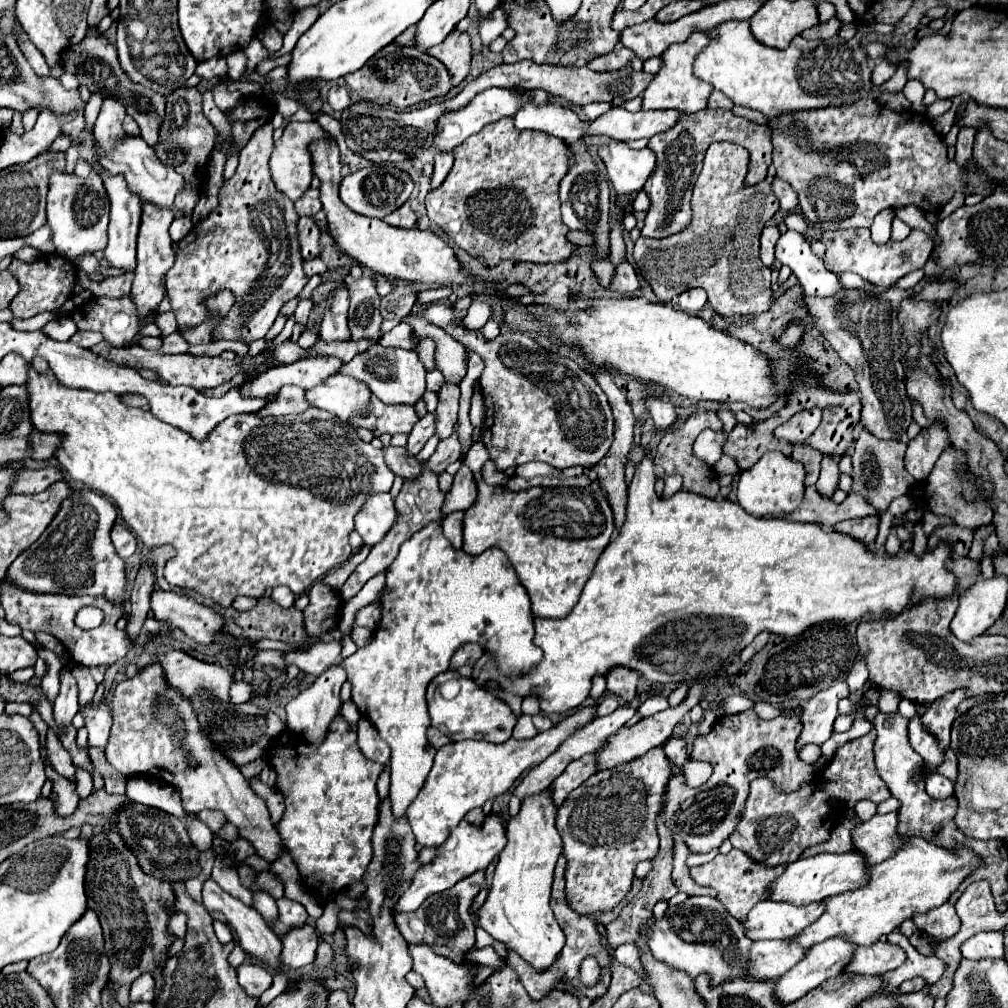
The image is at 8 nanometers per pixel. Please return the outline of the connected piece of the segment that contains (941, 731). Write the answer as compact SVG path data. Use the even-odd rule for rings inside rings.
M954 690L952 694L934 700L928 706L928 710L922 714L922 722L932 730L942 750L946 750L950 744L950 726L956 718L956 708L966 698L968 698L966 690Z

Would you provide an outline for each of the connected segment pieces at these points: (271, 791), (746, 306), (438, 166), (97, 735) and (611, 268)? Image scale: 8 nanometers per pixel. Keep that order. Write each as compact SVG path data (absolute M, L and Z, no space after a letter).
M252 778L252 780L250 780L250 786L252 786L252 789L257 795L265 800L270 812L271 821L274 826L277 826L285 810L282 794L274 788L263 784L259 778Z
M718 142L712 144L704 158L702 174L698 176L692 192L692 222L690 226L674 236L668 238L640 238L634 246L634 260L640 274L652 286L656 298L660 302L670 302L674 296L682 294L688 288L704 288L708 292L708 302L716 314L730 318L730 316L748 316L754 314L754 308L762 308L762 312L770 310L774 304L774 296L770 290L770 268L764 266L758 258L760 250L760 232L766 222L778 210L776 196L768 182L758 182L754 186L744 186L746 166L748 166L748 152L732 142Z
M436 152L436 156L434 156L434 174L432 174L432 188L438 188L444 182L444 178L448 176L452 164L454 164L452 152Z
M102 700L98 706L80 706L80 710L86 716L86 730L90 734L90 742L92 746L100 748L102 752L108 746L108 738L110 738L110 726L112 726L112 716L110 710L106 706L106 702Z
M593 259L591 262L591 268L599 278L601 284L605 288L609 288L612 276L615 272L615 266L609 261L600 261Z

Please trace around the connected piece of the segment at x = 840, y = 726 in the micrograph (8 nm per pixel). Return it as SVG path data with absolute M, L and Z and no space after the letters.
M850 712L850 714L840 714L834 722L834 730L838 732L844 732L844 730L850 730L850 726L854 724L856 720L856 712Z

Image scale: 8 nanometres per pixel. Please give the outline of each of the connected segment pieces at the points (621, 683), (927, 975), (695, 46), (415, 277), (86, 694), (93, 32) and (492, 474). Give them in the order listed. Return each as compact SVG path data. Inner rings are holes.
M616 666L606 674L606 688L630 702L636 696L638 678L640 678L640 674L636 674L634 670L628 670L624 666Z
M894 930L892 934L888 934L888 942L902 946L906 950L908 958L906 958L906 962L900 968L884 974L884 980L886 980L884 994L897 992L898 986L904 980L910 980L914 976L922 976L928 984L936 984L942 978L942 974L946 970L946 962L944 960L940 960L936 956L922 956L920 952L914 950L914 946L908 942L908 938L902 936L898 930Z
M694 32L686 42L682 44L672 44L664 54L664 66L662 70L654 76L654 80L650 82L650 86L644 92L644 110L666 110L666 108L676 108L676 110L684 110L684 112L698 112L704 110L708 104L708 98L712 94L712 86L708 86L708 82L700 82L700 78L694 76L694 60L696 54L702 50L702 46L708 46L710 36L704 32Z
M316 142L310 146L312 160L314 160L314 174L322 180L320 186L320 200L326 210L326 222L332 230L332 236L336 238L336 244L346 250L356 262L370 268L376 274L392 276L402 282L420 282L420 284L440 284L440 286L464 286L474 282L474 276L470 270L456 258L452 248L434 232L430 230L418 230L418 228L394 228L378 218L368 218L352 212L346 208L338 198L338 186L342 180L342 164L340 164L340 152L338 146L328 146L326 142Z
M76 664L72 668L72 676L78 682L78 698L80 698L80 702L90 702L94 692L96 692L96 688L98 688L98 684L94 682L94 678L90 674L90 668Z
M90 26L88 34L84 36L84 42L78 42L78 46L64 50L64 58L60 58L60 68L62 68L62 72L72 72L74 76L78 76L78 82L82 86L86 86L90 92L98 92L98 94L102 94L102 98L120 98L120 102L124 102L124 106L126 106L126 114L130 114L138 122L140 136L150 146L156 144L158 126L164 118L166 98L146 86L134 84L128 78L128 74L124 74L120 62L118 62L116 46L98 28Z
M492 460L486 462L480 472L482 472L482 480L484 480L486 484L490 484L490 486L504 486L506 480L508 480L508 476L506 476L504 472L496 470L496 464L494 464Z

